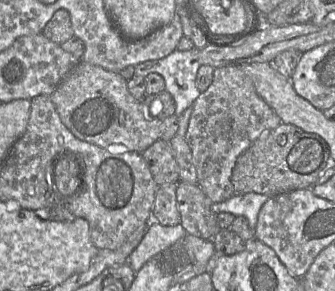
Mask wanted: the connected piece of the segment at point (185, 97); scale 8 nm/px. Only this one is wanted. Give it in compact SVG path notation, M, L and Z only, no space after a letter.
M196 47L188 51L174 50L165 58L150 60L134 66L135 76L146 77L158 73L165 81L165 89L175 102L175 116L180 116L192 106L201 94L196 85L200 68L200 50Z

